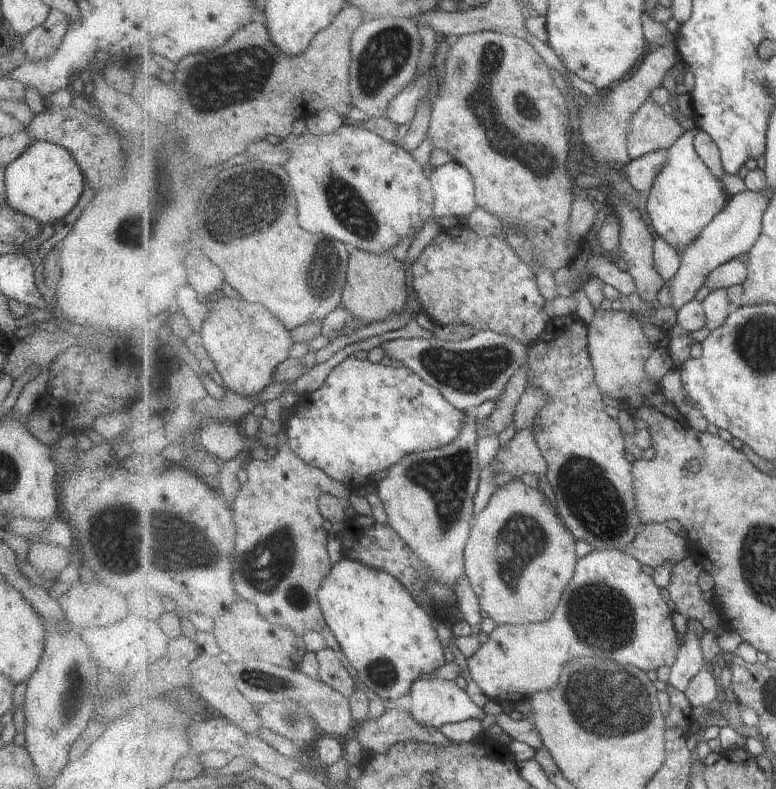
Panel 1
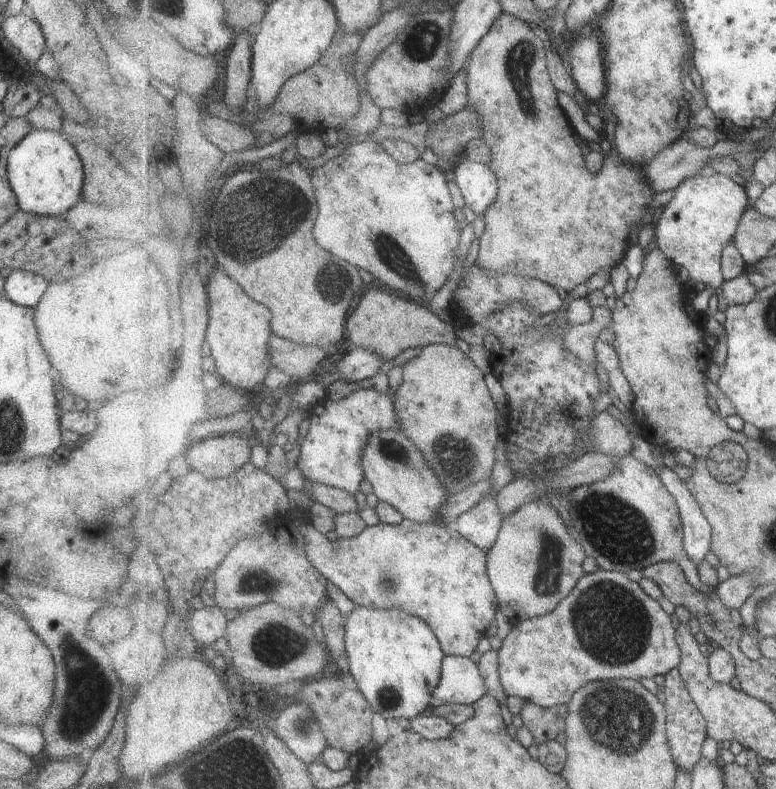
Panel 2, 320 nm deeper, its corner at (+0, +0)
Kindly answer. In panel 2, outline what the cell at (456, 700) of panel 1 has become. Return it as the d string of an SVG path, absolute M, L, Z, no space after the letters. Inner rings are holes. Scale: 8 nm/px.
M446 655L442 664L442 677L434 692L435 698L445 703L474 705L488 693L478 663L471 658Z

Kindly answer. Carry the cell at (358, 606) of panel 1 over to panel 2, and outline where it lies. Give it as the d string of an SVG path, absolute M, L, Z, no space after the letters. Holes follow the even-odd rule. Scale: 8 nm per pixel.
M357 606L346 620L346 654L349 660L349 671L358 689L384 720L408 718L413 721L419 715L429 714L432 711L433 707L429 704L439 686L443 659L446 655L434 630L431 630L422 618L395 609L370 609Z

